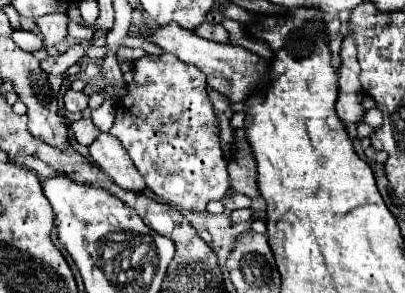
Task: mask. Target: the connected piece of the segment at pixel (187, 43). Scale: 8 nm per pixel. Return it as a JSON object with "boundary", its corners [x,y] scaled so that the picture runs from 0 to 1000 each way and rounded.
{"boundary":[[[415,78],[410,92],[385,92],[385,99],[365,99],[365,92],[346,92],[336,106],[321,113],[326,126],[341,133],[360,133],[380,154],[390,154],[405,181],[435,188],[444,208],[469,215],[479,229],[489,229],[509,263],[514,263],[514,297],[558,324],[573,352],[583,345],[602,345],[607,324],[617,324],[627,311],[627,297],[647,290],[652,263],[647,249],[657,242],[657,201],[617,181],[612,167],[593,160],[593,154],[573,154],[573,147],[533,147],[533,140],[514,140],[489,126],[479,106],[449,99],[435,78]]]}

